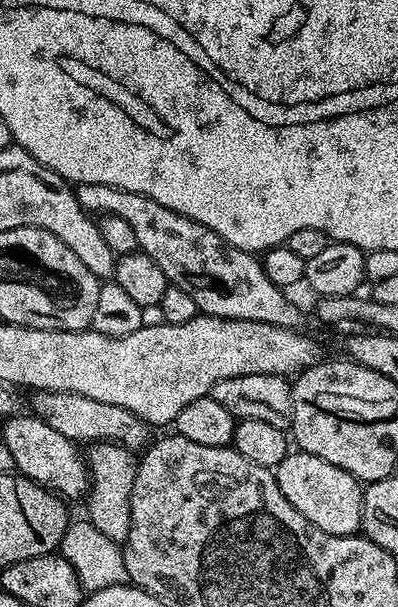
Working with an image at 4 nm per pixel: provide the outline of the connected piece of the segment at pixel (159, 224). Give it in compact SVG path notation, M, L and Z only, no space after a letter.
M105 184L80 185L77 197L83 209L92 216L112 214L125 220L137 236L139 250L160 266L170 285L181 288L181 292L191 297L199 314L229 320L253 320L290 330L298 330L304 325L302 312L287 302L283 295L286 293L265 276L260 259L254 253L228 246L217 232L157 204L157 200L121 188Z

